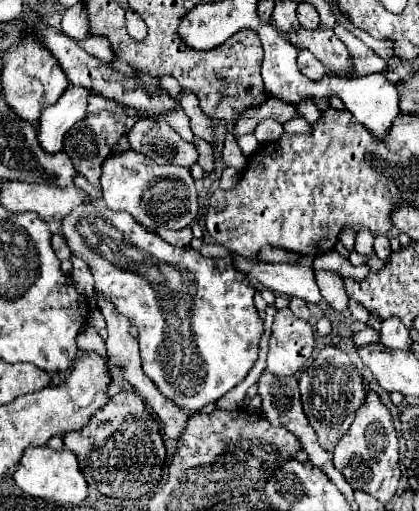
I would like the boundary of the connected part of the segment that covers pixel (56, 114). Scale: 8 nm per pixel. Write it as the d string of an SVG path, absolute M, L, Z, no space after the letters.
M70 85L54 105L42 111L38 121L38 143L46 153L62 151L68 129L86 117L88 97L90 91L82 91L82 87Z

